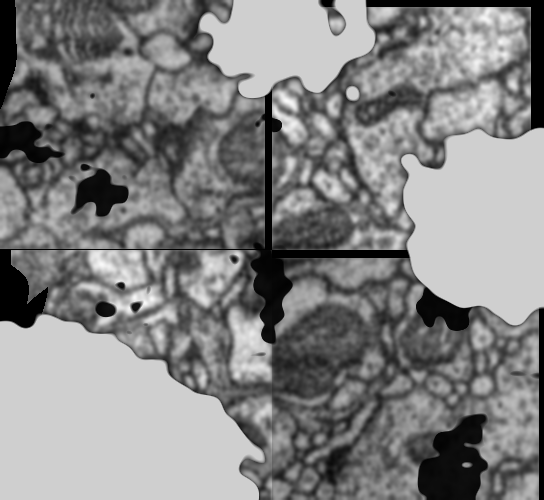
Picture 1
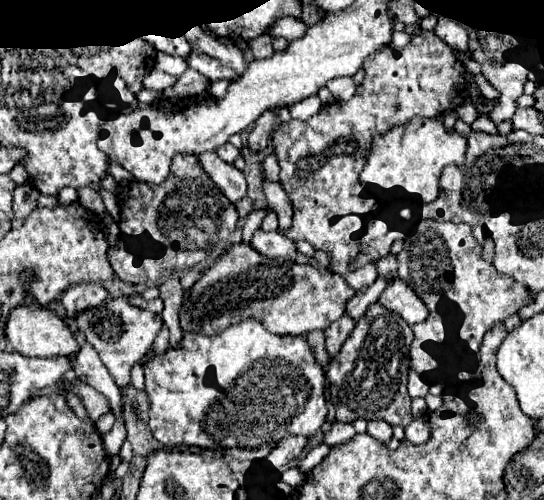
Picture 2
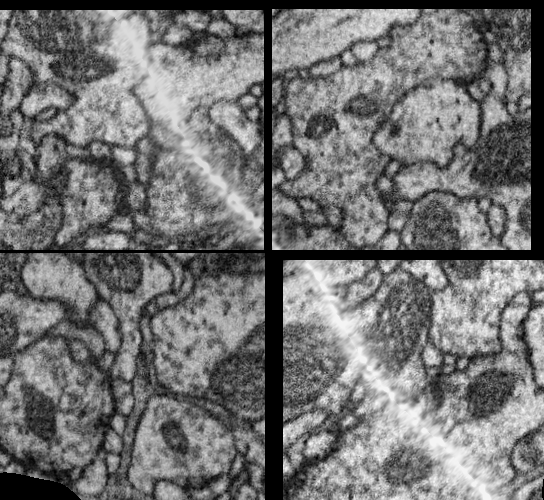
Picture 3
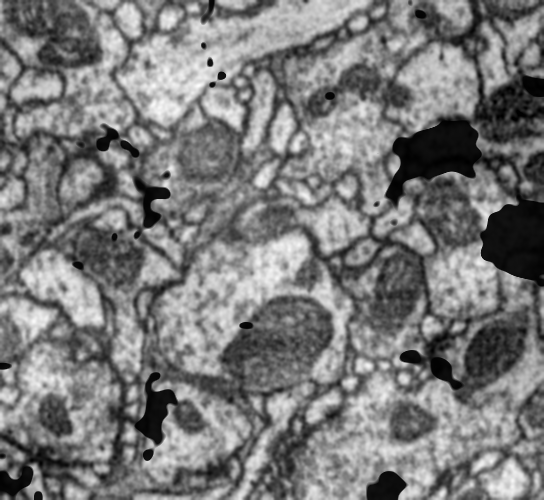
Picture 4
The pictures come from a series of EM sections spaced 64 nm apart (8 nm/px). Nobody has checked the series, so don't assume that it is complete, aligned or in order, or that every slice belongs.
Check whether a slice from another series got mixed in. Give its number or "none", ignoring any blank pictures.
none

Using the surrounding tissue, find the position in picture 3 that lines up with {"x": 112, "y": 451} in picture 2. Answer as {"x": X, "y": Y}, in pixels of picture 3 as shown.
{"x": 115, "y": 396}

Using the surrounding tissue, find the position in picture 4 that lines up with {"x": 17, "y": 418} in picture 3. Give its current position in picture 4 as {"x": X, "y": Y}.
{"x": 30, "y": 414}

